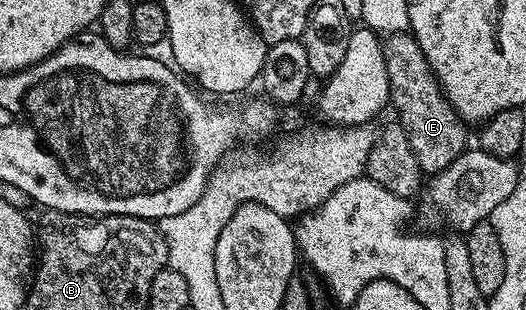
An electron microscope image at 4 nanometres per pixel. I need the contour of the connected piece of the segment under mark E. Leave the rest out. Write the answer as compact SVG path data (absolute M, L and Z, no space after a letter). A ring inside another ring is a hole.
M391 32L382 40L384 66L388 66L388 82L390 83L390 104L398 111L397 123L402 125L404 134L408 134L408 142L412 142L412 150L416 154L416 162L420 162L423 173L433 174L452 166L460 154L467 151L467 121L458 115L458 111L448 102L442 85L434 77L430 64L424 58L420 46L414 41L413 35L406 32Z

